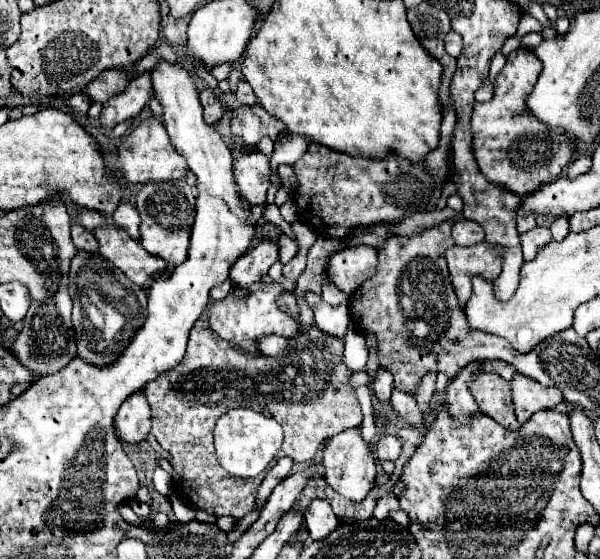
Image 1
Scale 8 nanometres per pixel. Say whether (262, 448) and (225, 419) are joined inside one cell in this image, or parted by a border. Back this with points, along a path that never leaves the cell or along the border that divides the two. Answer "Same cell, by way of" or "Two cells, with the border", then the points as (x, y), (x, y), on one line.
Same cell, by way of (264, 443), (229, 440)

